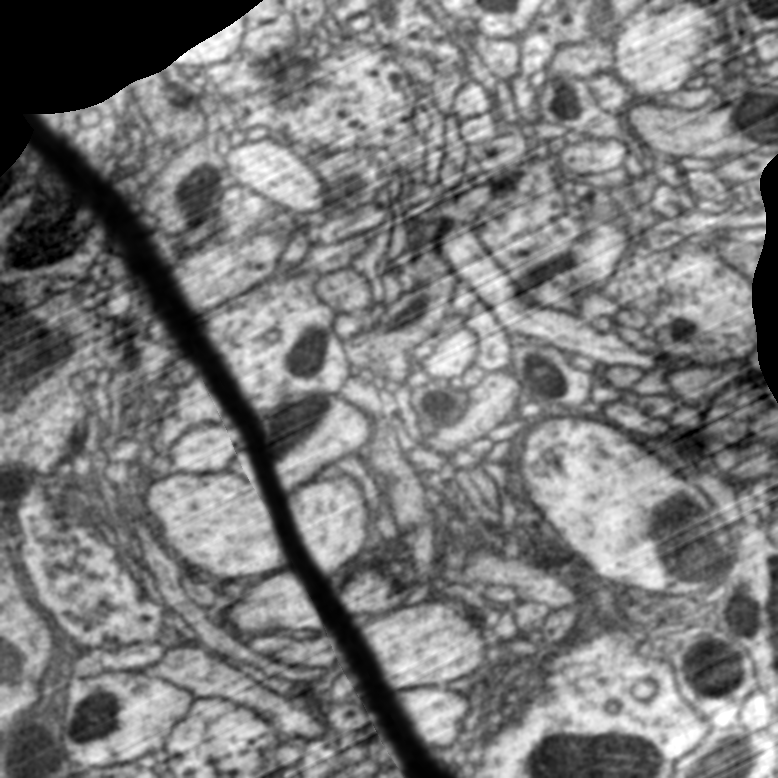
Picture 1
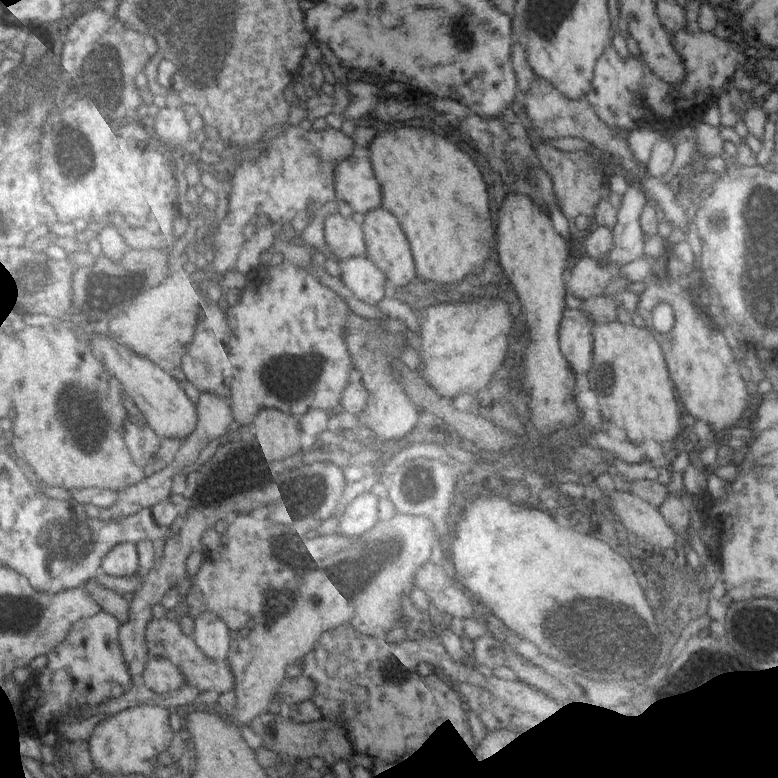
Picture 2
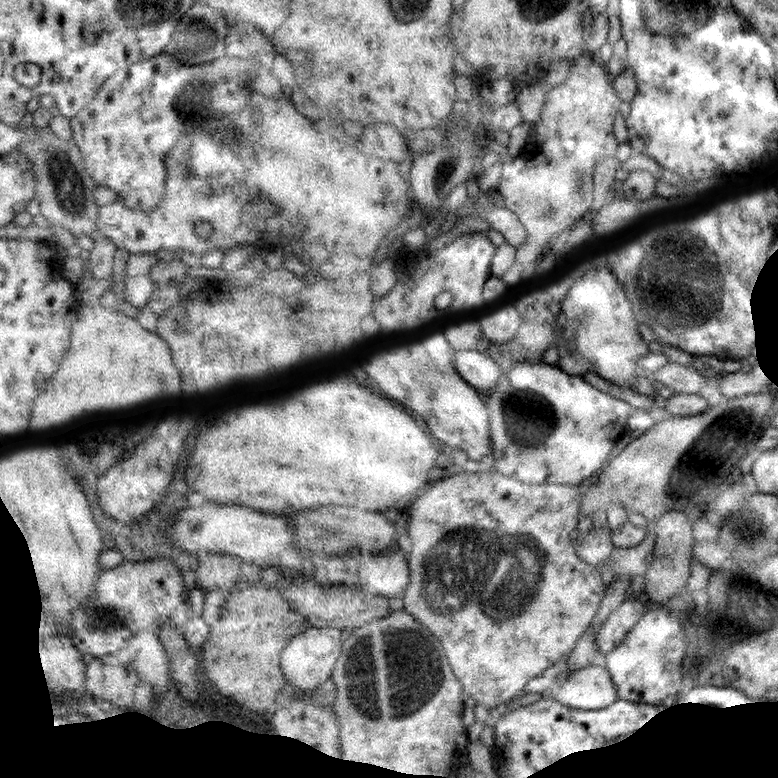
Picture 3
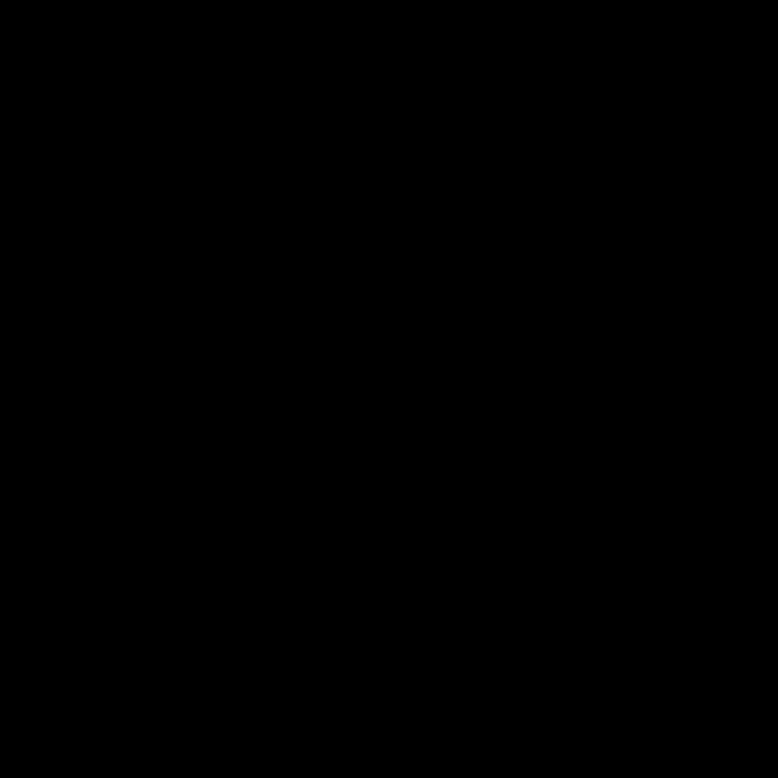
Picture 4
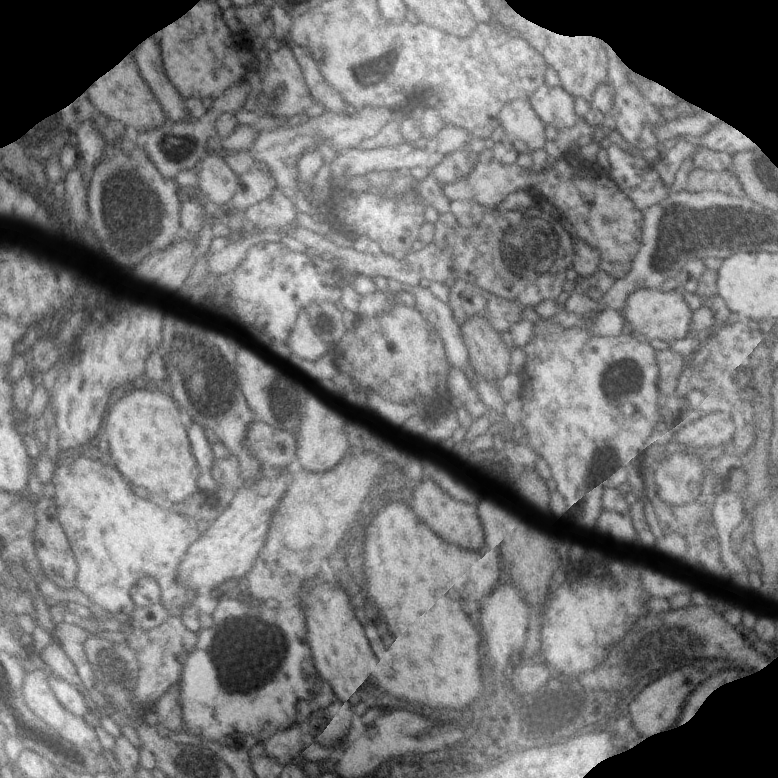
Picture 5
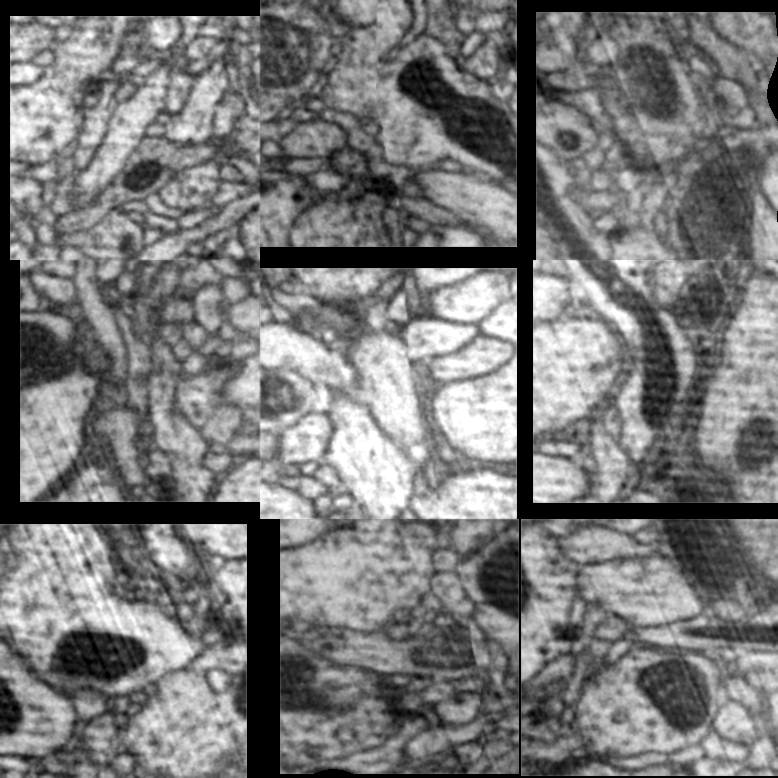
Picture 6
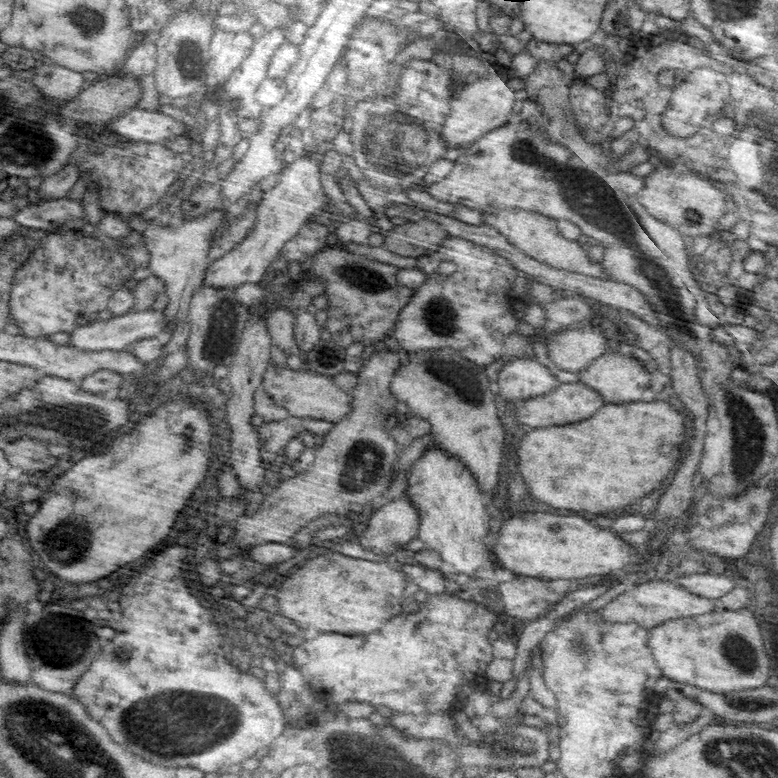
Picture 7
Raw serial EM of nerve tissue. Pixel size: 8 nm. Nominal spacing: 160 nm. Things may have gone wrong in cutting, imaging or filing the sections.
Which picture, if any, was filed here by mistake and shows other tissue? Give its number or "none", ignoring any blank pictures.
3

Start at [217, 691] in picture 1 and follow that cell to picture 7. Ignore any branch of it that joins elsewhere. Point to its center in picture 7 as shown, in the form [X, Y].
[649, 604]

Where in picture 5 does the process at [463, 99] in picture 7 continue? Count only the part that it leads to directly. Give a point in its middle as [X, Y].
[652, 314]

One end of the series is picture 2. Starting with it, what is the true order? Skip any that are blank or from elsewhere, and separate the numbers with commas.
2, 1, 7, 6, 5

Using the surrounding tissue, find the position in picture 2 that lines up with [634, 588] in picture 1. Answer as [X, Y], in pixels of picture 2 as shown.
[652, 584]

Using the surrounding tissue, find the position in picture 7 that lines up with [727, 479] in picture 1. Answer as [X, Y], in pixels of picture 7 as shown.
[42, 459]

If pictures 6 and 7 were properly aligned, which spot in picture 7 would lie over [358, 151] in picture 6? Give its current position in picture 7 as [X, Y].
[472, 249]

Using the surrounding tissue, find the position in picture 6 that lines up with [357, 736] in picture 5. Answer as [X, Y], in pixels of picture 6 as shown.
[624, 464]

